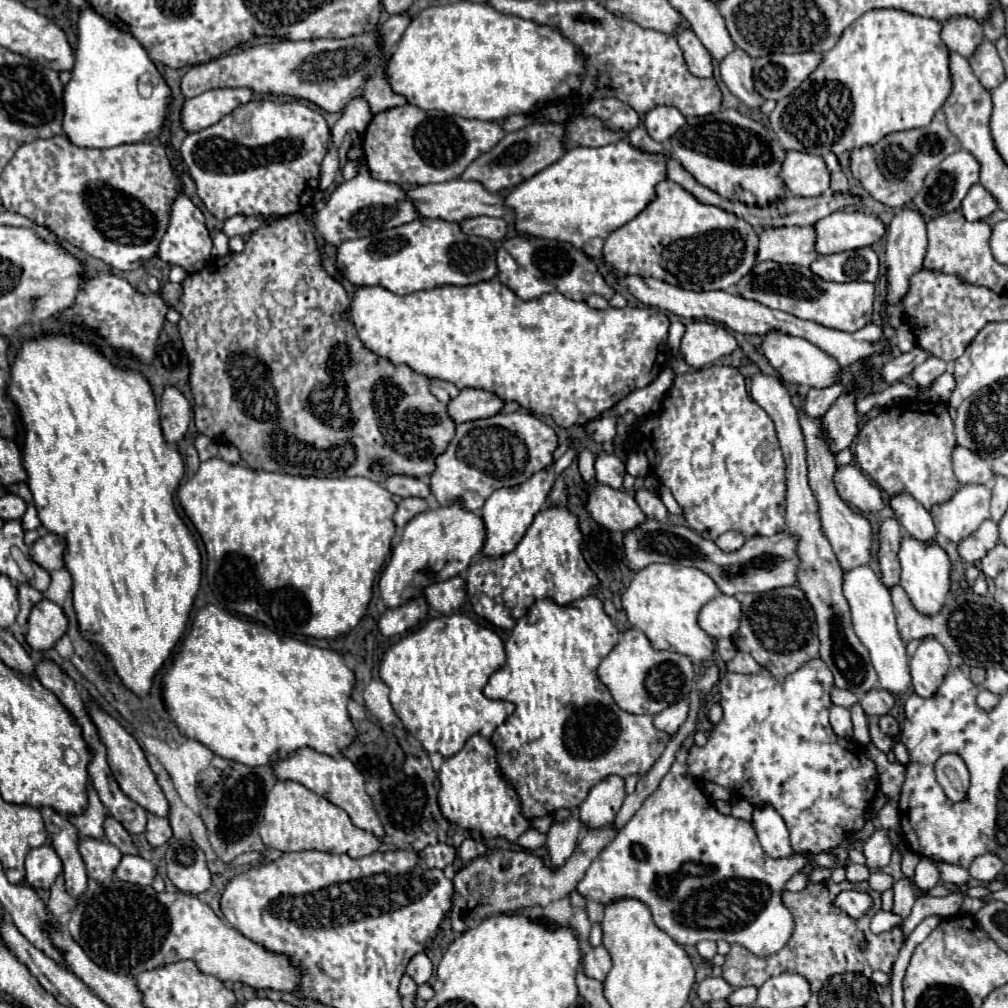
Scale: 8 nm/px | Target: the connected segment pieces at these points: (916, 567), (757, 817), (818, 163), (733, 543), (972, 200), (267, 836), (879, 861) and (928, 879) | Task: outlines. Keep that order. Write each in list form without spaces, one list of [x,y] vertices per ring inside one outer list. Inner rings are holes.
[[[904,537],[902,547],[898,551],[902,563],[902,589],[908,593],[910,601],[922,615],[936,615],[942,611],[946,603],[946,595],[950,591],[950,561],[942,547],[922,543],[910,537]]]
[[[756,807],[754,809],[754,829],[760,839],[760,845],[766,855],[774,859],[794,855],[790,847],[790,837],[784,819],[774,811],[774,807]]]
[[[790,151],[780,177],[794,197],[820,197],[830,187],[830,171],[822,157]]]
[[[728,531],[724,535],[720,535],[716,539],[716,545],[722,549],[722,551],[738,551],[738,547],[742,547],[742,543],[746,541],[746,537],[742,533],[736,533],[736,531]]]
[[[974,185],[966,199],[962,201],[962,213],[968,221],[980,221],[986,219],[988,215],[992,215],[998,209],[998,201],[982,187],[982,185]]]
[[[278,781],[266,797],[260,837],[266,847],[278,851],[314,849],[332,855],[344,853],[352,859],[360,859],[380,849],[378,837],[374,837],[370,831],[358,829],[356,825],[352,825],[350,817],[340,807],[294,781]]]
[[[876,829],[872,833],[872,837],[868,841],[864,841],[864,847],[862,847],[862,853],[866,857],[866,867],[870,871],[874,871],[874,869],[888,865],[892,851],[894,851],[894,847],[892,847],[886,831]]]
[[[922,857],[920,863],[918,863],[918,867],[916,867],[916,875],[912,879],[914,885],[918,889],[922,889],[922,891],[928,891],[928,889],[932,889],[938,883],[938,879],[940,879],[940,875],[938,875],[936,865],[930,859]]]

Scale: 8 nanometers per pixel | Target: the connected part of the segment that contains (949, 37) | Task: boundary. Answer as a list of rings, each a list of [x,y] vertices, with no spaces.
[[[954,15],[942,23],[942,41],[950,51],[960,53],[962,57],[970,57],[978,43],[982,43],[984,33],[982,25],[974,17],[966,15]]]

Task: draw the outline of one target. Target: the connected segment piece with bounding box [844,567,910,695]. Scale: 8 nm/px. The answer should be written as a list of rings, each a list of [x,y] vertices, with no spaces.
[[[856,567],[844,573],[844,597],[848,599],[848,605],[852,609],[854,631],[870,651],[872,665],[880,679],[878,681],[880,687],[890,693],[904,695],[910,689],[910,667],[908,667],[906,643],[902,641],[896,627],[894,609],[890,603],[890,589],[878,579],[878,575],[870,567]]]

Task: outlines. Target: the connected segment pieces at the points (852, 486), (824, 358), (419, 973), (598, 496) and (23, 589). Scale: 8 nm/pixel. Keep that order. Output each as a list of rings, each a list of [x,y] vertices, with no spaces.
[[[854,465],[840,467],[834,475],[834,483],[838,495],[848,505],[856,507],[860,513],[878,513],[886,507],[886,501],[882,499],[882,491],[876,485],[872,485],[864,477],[864,473]]]
[[[772,331],[770,335],[764,337],[762,343],[762,351],[768,357],[770,365],[782,375],[784,381],[794,383],[794,385],[804,385],[804,387],[816,387],[816,389],[824,389],[830,387],[834,383],[842,383],[844,377],[844,369],[838,365],[836,359],[832,359],[828,353],[824,353],[820,347],[812,345],[806,339],[798,339],[798,337],[790,337],[790,335],[782,335],[780,331]]]
[[[426,953],[414,955],[414,959],[410,959],[410,963],[408,963],[406,973],[416,981],[416,985],[428,983],[428,979],[430,979],[430,975],[432,975],[432,963],[430,963],[430,959],[426,957]]]
[[[596,485],[594,491],[588,493],[586,509],[596,523],[610,531],[628,533],[646,521],[646,515],[630,493],[606,485]]]
[[[18,583],[16,589],[18,589],[18,601],[20,601],[20,613],[18,613],[16,621],[20,625],[26,625],[30,609],[42,599],[42,593],[38,589],[34,589],[32,585],[28,585],[28,583]]]

